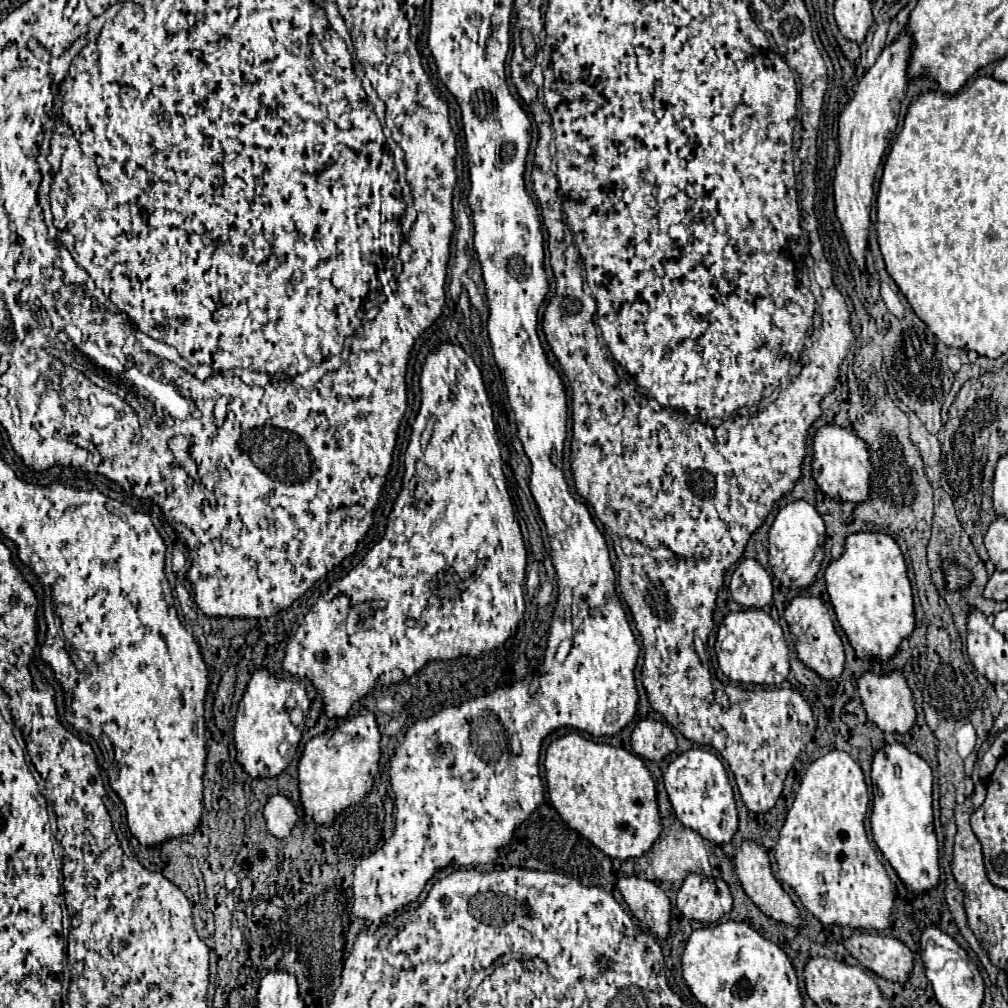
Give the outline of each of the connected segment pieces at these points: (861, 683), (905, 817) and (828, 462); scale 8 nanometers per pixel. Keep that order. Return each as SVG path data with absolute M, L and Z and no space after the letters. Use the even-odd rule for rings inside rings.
M893 669L889 673L873 673L865 671L857 679L857 693L861 697L861 703L865 707L867 717L879 725L879 729L887 733L907 733L915 723L915 709L913 709L913 693L907 687L905 675L899 669Z
M887 743L875 751L871 763L873 791L871 831L877 847L913 893L925 893L939 881L939 849L933 831L933 771L929 763L903 743Z
M823 425L813 437L813 477L823 493L839 497L841 501L865 501L869 497L871 461L865 441L861 441L855 431L837 425Z

